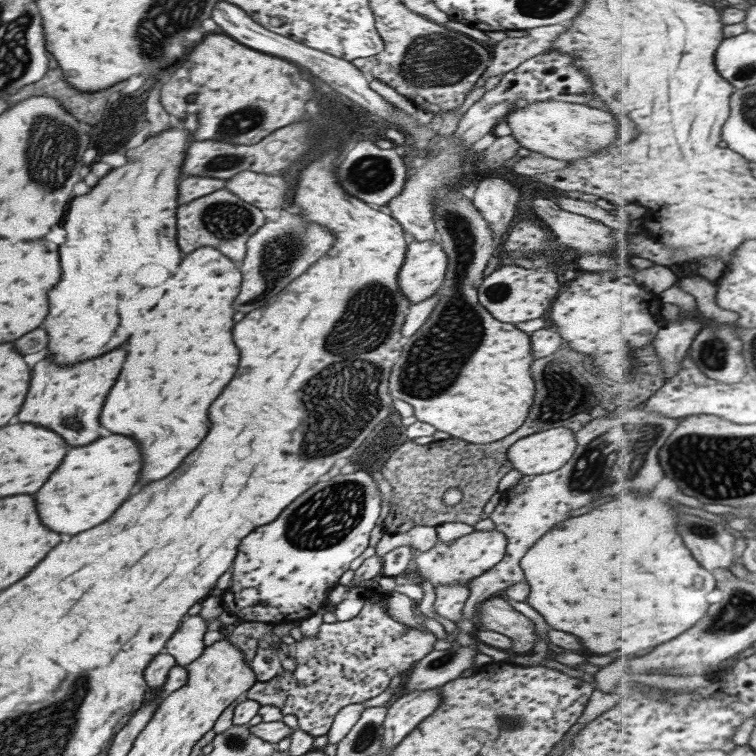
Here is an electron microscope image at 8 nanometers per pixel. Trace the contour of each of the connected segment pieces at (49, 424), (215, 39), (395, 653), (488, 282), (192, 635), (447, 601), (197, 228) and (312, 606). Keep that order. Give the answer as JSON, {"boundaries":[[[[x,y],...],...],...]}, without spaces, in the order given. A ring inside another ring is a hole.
{"boundaries":[[[[117,348],[115,352],[107,352],[99,358],[65,368],[51,364],[49,358],[39,360],[31,370],[29,392],[25,396],[21,412],[17,412],[17,420],[49,428],[51,432],[61,436],[69,446],[91,444],[93,440],[99,438],[101,404],[105,402],[105,396],[113,386],[117,372],[121,370],[123,356],[125,352]],[[69,416],[71,416],[71,424],[69,424]]],[[[205,36],[183,60],[181,68],[161,86],[159,102],[169,116],[189,122],[187,96],[197,96],[193,140],[217,140],[229,144],[255,144],[273,130],[295,123],[306,113],[305,102],[315,94],[315,85],[303,78],[289,62],[255,52],[227,36]]],[[[368,587],[365,590],[365,602],[351,620],[331,624],[322,622],[313,638],[303,636],[300,641],[295,641],[290,652],[295,662],[295,669],[292,672],[282,669],[277,676],[273,676],[267,682],[253,683],[253,686],[245,692],[246,698],[257,701],[261,707],[274,707],[279,711],[280,716],[293,714],[299,730],[307,732],[311,737],[323,736],[329,730],[333,717],[340,708],[377,697],[389,686],[392,676],[409,671],[417,661],[433,650],[436,638],[431,632],[409,628],[393,620],[385,612],[385,599],[389,597],[389,594]]],[[[537,259],[534,266],[535,269],[513,264],[497,267],[489,276],[482,278],[481,285],[476,289],[478,304],[502,323],[517,324],[539,318],[561,290],[561,284],[557,282],[552,262]]],[[[196,614],[183,620],[179,630],[166,640],[163,652],[174,658],[175,664],[185,666],[197,658],[203,648],[203,633],[207,630],[205,620]]],[[[443,584],[434,587],[435,600],[433,610],[451,622],[461,620],[461,608],[469,596],[469,586],[467,584]]],[[[219,189],[185,202],[177,208],[177,246],[183,254],[193,252],[195,248],[217,248],[225,258],[239,262],[246,251],[246,240],[263,223],[263,214],[259,208],[239,200],[228,190]]],[[[364,471],[339,473],[308,488],[279,514],[279,520],[255,528],[239,542],[231,566],[231,582],[220,595],[222,610],[247,622],[273,624],[309,618],[321,608],[329,591],[337,585],[339,576],[349,569],[349,562],[368,546],[369,532],[381,512],[381,500],[375,480]]]]}

